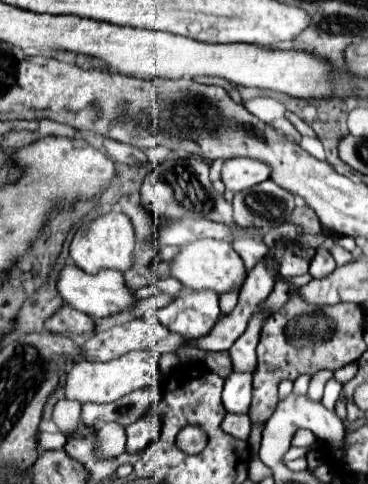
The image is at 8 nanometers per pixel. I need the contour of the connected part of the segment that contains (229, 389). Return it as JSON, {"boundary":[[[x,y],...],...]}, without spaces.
{"boundary":[[[232,373],[224,383],[222,403],[228,413],[248,413],[252,401],[252,375]]]}

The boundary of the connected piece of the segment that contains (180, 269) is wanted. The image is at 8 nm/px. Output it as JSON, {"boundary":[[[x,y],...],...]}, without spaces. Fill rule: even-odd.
{"boundary":[[[200,239],[200,241],[188,243],[180,249],[176,261],[172,263],[172,277],[176,277],[188,289],[212,289],[218,295],[222,295],[232,289],[240,289],[244,285],[248,273],[246,273],[244,261],[230,247],[228,241]]]}

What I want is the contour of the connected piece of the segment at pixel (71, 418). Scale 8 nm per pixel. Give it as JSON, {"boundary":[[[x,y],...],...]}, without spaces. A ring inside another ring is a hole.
{"boundary":[[[64,395],[58,397],[56,405],[54,405],[54,423],[60,427],[62,433],[66,435],[74,435],[80,423],[80,401],[68,401]]]}

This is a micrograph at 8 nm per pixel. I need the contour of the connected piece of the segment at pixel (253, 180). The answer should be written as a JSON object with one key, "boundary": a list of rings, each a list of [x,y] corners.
{"boundary":[[[228,159],[222,167],[222,183],[232,193],[250,189],[270,177],[270,167],[256,159]]]}

